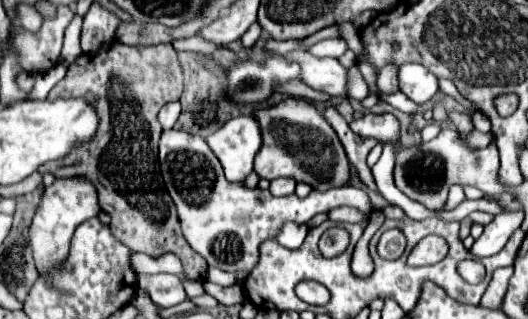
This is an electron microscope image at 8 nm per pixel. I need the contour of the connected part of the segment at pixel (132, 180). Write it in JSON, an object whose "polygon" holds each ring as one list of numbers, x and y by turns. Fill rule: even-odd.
{"polygon":[[116,40,104,44,98,52,82,54,52,88,48,100,88,98,96,106,96,114,100,114,100,128,92,142,76,146,60,162,46,162,38,172,52,172,56,178,86,176,98,188,100,208,112,216,110,230,114,238,120,238,124,246,144,252,150,258,172,252,180,258,188,280,204,282,208,264,184,240,176,206,166,192,158,166,158,140,162,132,158,110,166,102,178,100,180,94,182,70,171,43,137,48]]}

